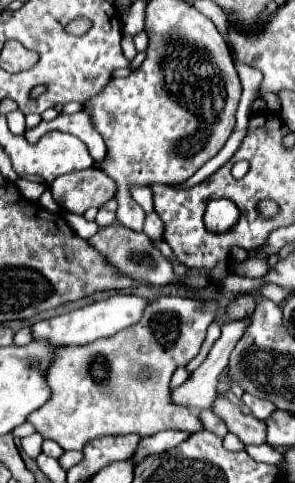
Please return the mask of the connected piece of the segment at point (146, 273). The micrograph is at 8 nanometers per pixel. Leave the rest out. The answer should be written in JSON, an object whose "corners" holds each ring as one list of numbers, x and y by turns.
{"corners":[[108,225,102,227,94,237,88,239,88,243,94,245,94,249,98,249,100,253,106,255,106,259,110,263,114,263,122,273,138,279,138,281,148,281,150,285,168,285,168,283,176,283,178,279,172,273,172,265,160,255,158,249,152,247,150,239,144,233,136,233,128,227,122,225]]}

